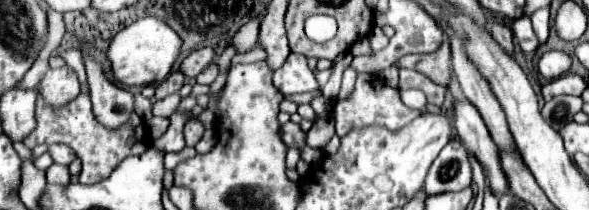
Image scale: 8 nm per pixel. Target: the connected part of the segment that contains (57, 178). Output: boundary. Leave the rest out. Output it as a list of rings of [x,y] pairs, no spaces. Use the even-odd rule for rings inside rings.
[[[54,163],[54,165],[46,171],[46,175],[48,175],[48,183],[52,183],[52,185],[62,185],[62,187],[66,187],[66,185],[70,183],[70,173],[68,173],[68,167],[64,167],[64,165]]]

